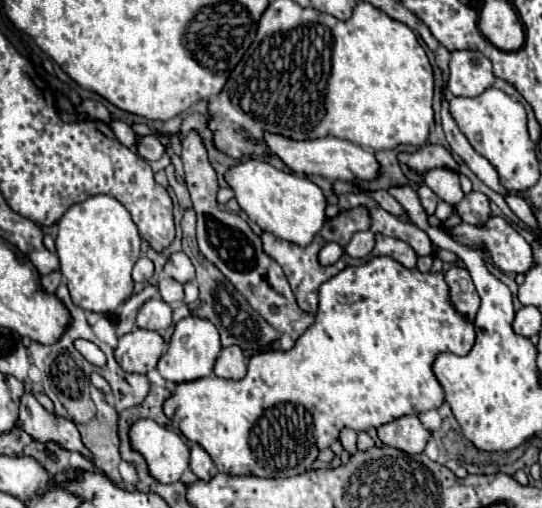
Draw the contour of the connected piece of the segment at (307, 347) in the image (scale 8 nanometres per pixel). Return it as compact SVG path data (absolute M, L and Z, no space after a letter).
M375 256L371 258L367 264L361 266L349 266L345 270L341 270L337 276L333 276L331 280L327 280L321 288L319 288L319 310L315 316L315 324L295 342L293 350L289 352L261 352L255 354L249 360L249 368L247 368L247 376L241 380L223 380L217 376L207 376L207 378L199 378L193 382L183 382L175 386L175 392L171 394L171 398L167 398L163 410L165 414L179 424L181 432L185 438L189 438L191 442L201 444L207 454L211 454L211 460L217 464L219 472L223 474L253 474L253 476L261 476L261 478L287 478L287 476L297 476L303 474L311 468L311 464L315 462L319 450L329 448L337 438L339 438L339 430L341 428L353 428L357 432L361 430L369 430L369 428L379 428L387 422L393 422L401 416L407 414L419 414L423 410L431 410L431 408L439 408L443 404L443 386L439 384L439 380L433 374L433 360L437 354L441 352L451 352L457 356L465 356L471 352L473 344L475 344L475 326L471 320L465 318L465 314L457 312L457 308L451 302L449 296L449 286L443 278L441 272L419 272L417 268L405 268L403 264L399 264L397 260L389 258L389 256Z

